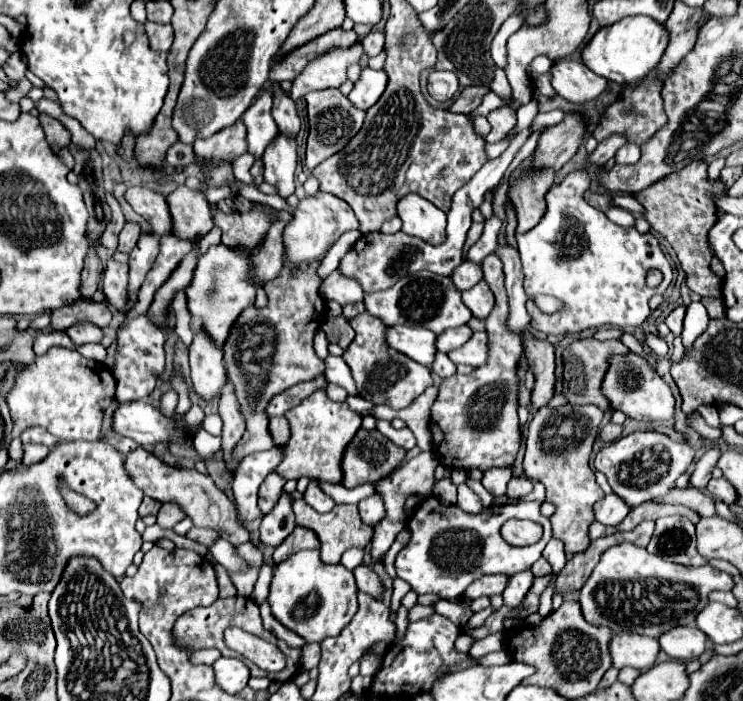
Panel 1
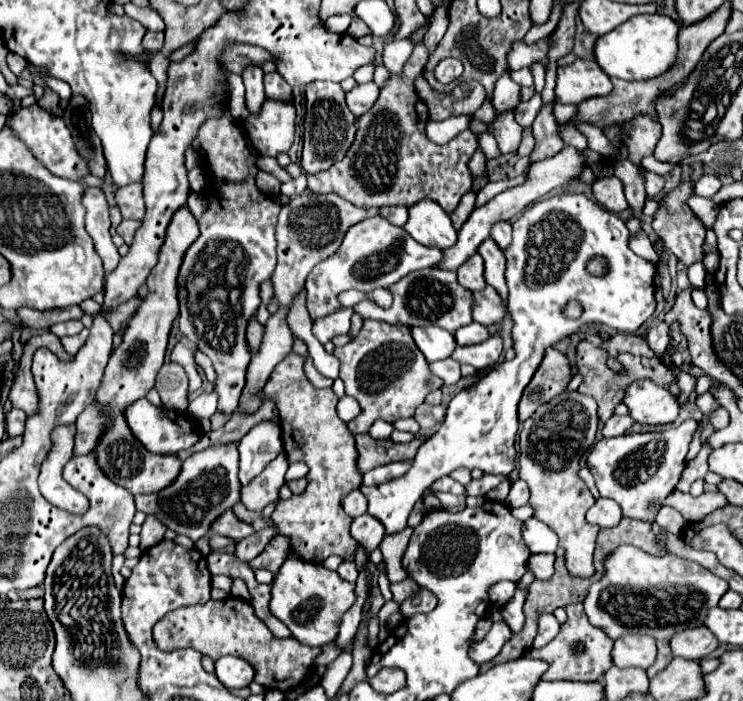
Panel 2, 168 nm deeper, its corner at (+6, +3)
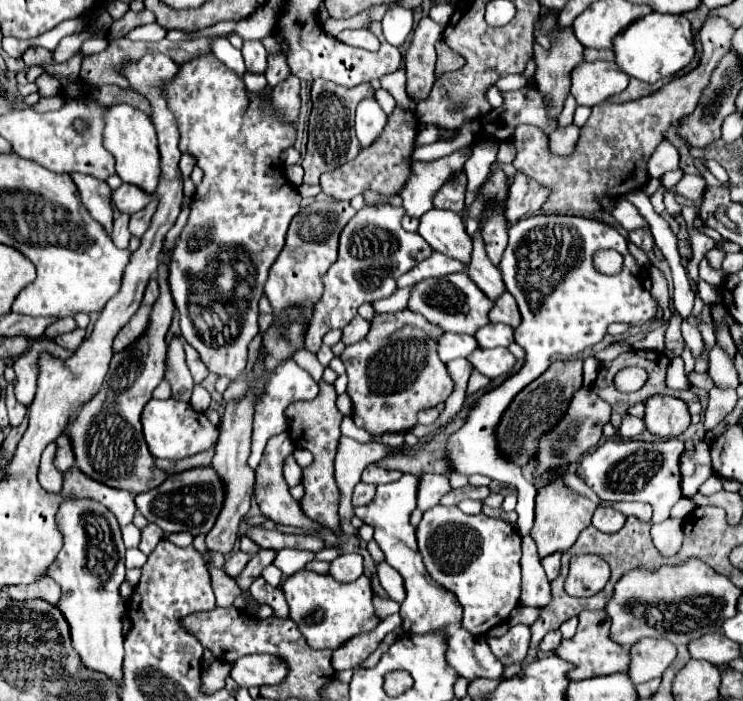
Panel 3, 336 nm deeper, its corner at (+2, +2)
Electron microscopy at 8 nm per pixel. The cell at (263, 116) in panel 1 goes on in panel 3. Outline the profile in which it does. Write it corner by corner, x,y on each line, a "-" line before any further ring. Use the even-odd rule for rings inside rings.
245,41
243,43
243,59
245,59
245,67
253,73
265,73
265,65
267,65
267,51
263,47
261,41

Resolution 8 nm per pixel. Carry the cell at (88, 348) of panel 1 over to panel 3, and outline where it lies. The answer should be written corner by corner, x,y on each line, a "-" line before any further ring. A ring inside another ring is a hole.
75,329
75,331
71,331
71,333
57,335
57,337
55,337
55,343
61,345
61,347
65,347
65,349
69,349
69,351
75,351
75,349
81,345
83,339
85,339
85,331
83,331
83,329

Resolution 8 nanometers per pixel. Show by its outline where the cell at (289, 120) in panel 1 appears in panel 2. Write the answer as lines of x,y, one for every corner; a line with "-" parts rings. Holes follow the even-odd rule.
267,74
265,76
265,94
267,94
267,98
279,100
279,102
293,100
291,86
283,80
281,74

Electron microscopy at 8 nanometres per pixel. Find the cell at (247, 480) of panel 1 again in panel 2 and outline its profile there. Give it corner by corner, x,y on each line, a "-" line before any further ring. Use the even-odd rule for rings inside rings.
261,422
249,430
239,442
239,482
241,486
251,484
261,470
275,460
283,450
281,430
273,422

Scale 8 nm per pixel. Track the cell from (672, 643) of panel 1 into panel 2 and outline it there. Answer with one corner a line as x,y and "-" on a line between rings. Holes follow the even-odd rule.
687,628
683,632
677,632
671,638
671,652
673,656
687,658
687,660
701,660
707,654
711,654
717,648
717,638
705,628

